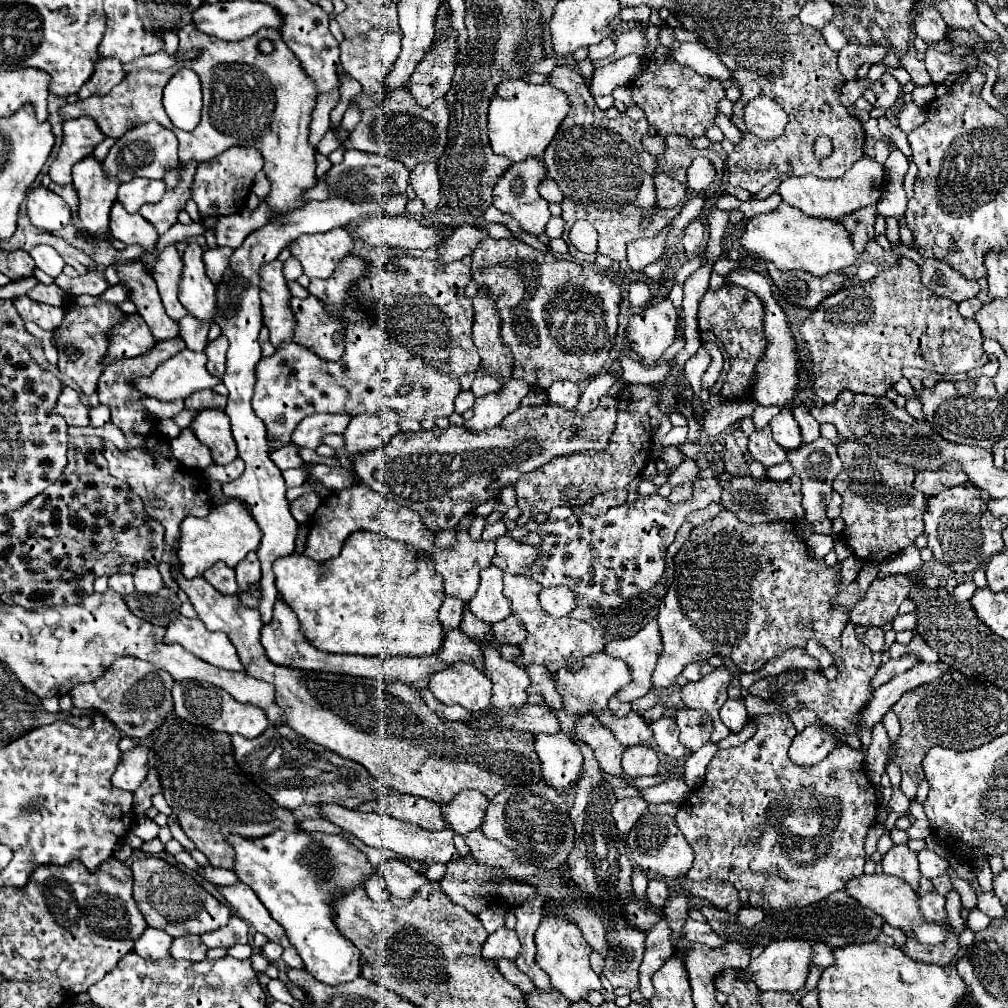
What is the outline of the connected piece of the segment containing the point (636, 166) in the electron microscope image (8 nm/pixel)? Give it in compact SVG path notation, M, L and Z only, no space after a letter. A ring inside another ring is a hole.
M559 65L559 67L555 67L549 75L547 75L547 83L549 85L553 85L553 87L557 87L559 91L563 91L563 93L567 93L569 95L569 101L571 101L571 111L569 111L569 115L563 119L563 123L559 125L559 129L557 129L557 133L555 133L555 137L553 137L553 141L551 141L551 145L547 147L547 151L545 151L545 165L547 165L547 173L549 173L549 177L559 185L559 189L563 191L563 195L565 195L565 199L563 199L563 203L561 203L561 209L563 209L563 221L565 221L565 233L563 233L563 241L567 243L567 247L569 247L569 253L571 253L571 257L575 257L577 261L589 261L589 263L593 263L593 255L583 255L581 251L577 251L571 243L569 243L569 239L567 239L567 235L569 235L569 229L571 229L571 225L575 223L575 221L579 221L579 219L585 219L585 221L589 221L595 229L597 229L597 233L599 233L599 247L597 247L597 253L601 253L601 255L607 255L607 257L611 257L613 261L623 261L625 259L625 247L631 243L631 241L635 241L635 239L641 239L641 237L655 237L655 235L659 235L659 231L681 211L681 207L685 205L685 203L681 203L681 205L677 205L677 207L673 207L673 209L659 209L657 207L657 187L655 187L655 173L663 173L663 175L669 175L669 177L673 177L673 179L677 179L679 183L685 183L687 181L687 177L685 177L685 171L687 171L687 167L691 165L691 161L697 157L697 155L707 155L707 157L711 157L713 161L715 161L715 165L719 165L719 161L717 161L717 155L713 153L713 151L699 151L699 149L695 149L693 145L691 145L691 141L687 139L687 137L679 137L679 135L667 135L665 137L665 155L661 157L661 159L655 159L653 155L649 155L647 151L645 151L645 147L643 147L643 137L647 137L647 135L657 135L657 131L655 129L651 129L651 125L647 125L647 119L641 119L641 121L631 121L627 115L619 115L617 119L607 119L605 117L605 113L595 105L595 101L593 101L593 97L591 97L591 93L589 93L589 87L585 85L585 81L583 81L583 77L577 73L577 71L573 71L571 67L563 67L563 65ZM647 213L651 213L651 219L649 219L649 225L647 227L643 227L643 217L647 215Z

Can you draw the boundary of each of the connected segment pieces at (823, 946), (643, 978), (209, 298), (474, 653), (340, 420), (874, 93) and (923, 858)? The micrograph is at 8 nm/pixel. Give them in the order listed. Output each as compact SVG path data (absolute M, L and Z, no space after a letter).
M817 943L817 945L815 945L813 963L815 963L815 965L821 965L823 969L827 969L827 967L833 963L833 951L837 951L837 949L831 947L831 945L827 945L827 943Z
M661 919L649 933L645 941L645 957L639 967L639 993L649 1001L655 993L653 989L653 973L665 965L665 961L673 955L671 929L665 919Z
M191 245L183 255L179 301L193 317L213 325L217 315L217 295L215 285L211 285L211 279L203 269L201 255L203 249L197 245Z
M459 629L447 631L445 643L439 649L437 657L447 665L457 663L457 661L467 661L467 663L471 663L483 671L483 653L481 653L479 645L475 641L471 641L471 637L467 637Z
M317 413L313 417L307 417L295 431L291 441L309 449L317 449L321 445L321 439L331 433L343 433L349 425L351 417L347 415L329 415L329 413Z
M883 73L881 79L873 81L865 91L863 91L863 97L875 107L875 109L889 109L897 97L901 93L901 85L899 81L889 75L889 73Z
M923 849L917 855L919 855L919 865L921 865L921 875L927 877L927 879L933 879L933 877L943 875L945 869L949 867L949 861L941 859L939 855L935 855L929 849Z

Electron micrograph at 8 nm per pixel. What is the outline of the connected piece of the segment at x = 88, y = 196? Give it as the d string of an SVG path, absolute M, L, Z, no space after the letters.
M87 157L87 161L81 161L79 165L75 165L73 169L73 185L77 189L79 195L79 209L77 209L77 221L81 223L83 229L77 229L77 237L87 241L87 235L91 237L93 243L109 243L111 245L111 237L109 237L109 209L117 199L117 189L119 183L115 179L109 179L103 171L101 171L101 163L95 161L93 157Z

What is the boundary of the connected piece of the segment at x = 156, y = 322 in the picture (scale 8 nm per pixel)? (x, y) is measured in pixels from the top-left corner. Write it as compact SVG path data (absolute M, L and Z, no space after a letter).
M117 261L115 265L119 285L129 289L129 301L135 303L137 313L149 325L157 341L179 335L179 325L165 313L151 275L145 275L139 261Z

